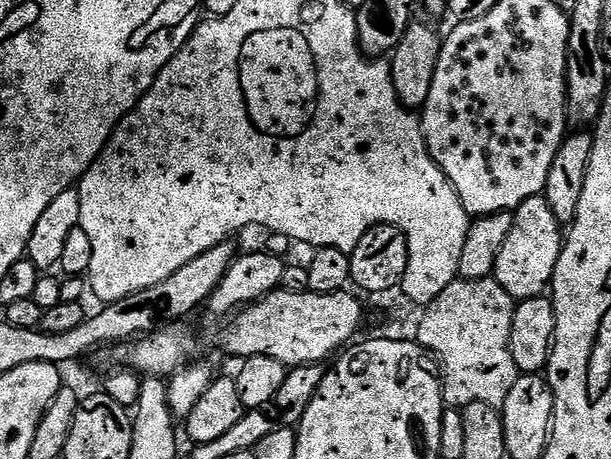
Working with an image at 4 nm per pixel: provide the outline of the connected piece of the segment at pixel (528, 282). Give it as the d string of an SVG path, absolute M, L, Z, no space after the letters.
M529 197L513 212L513 229L509 229L509 237L505 237L501 253L497 253L493 278L516 301L540 298L550 288L564 242L564 228L553 217L547 198Z

